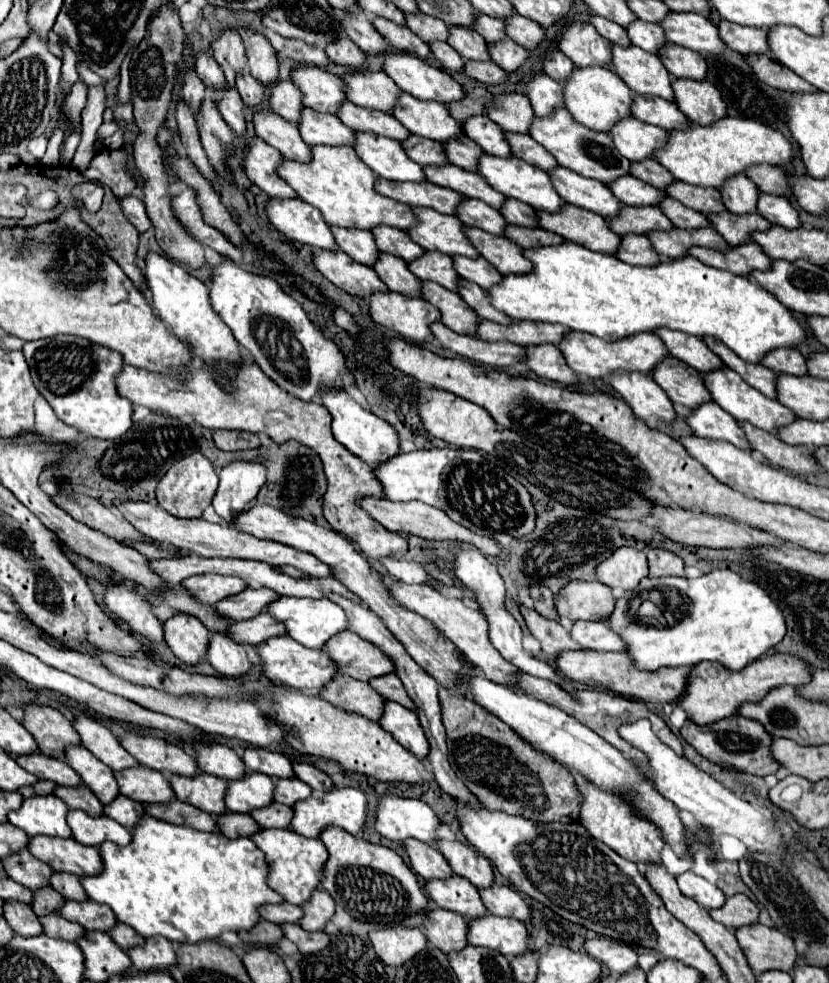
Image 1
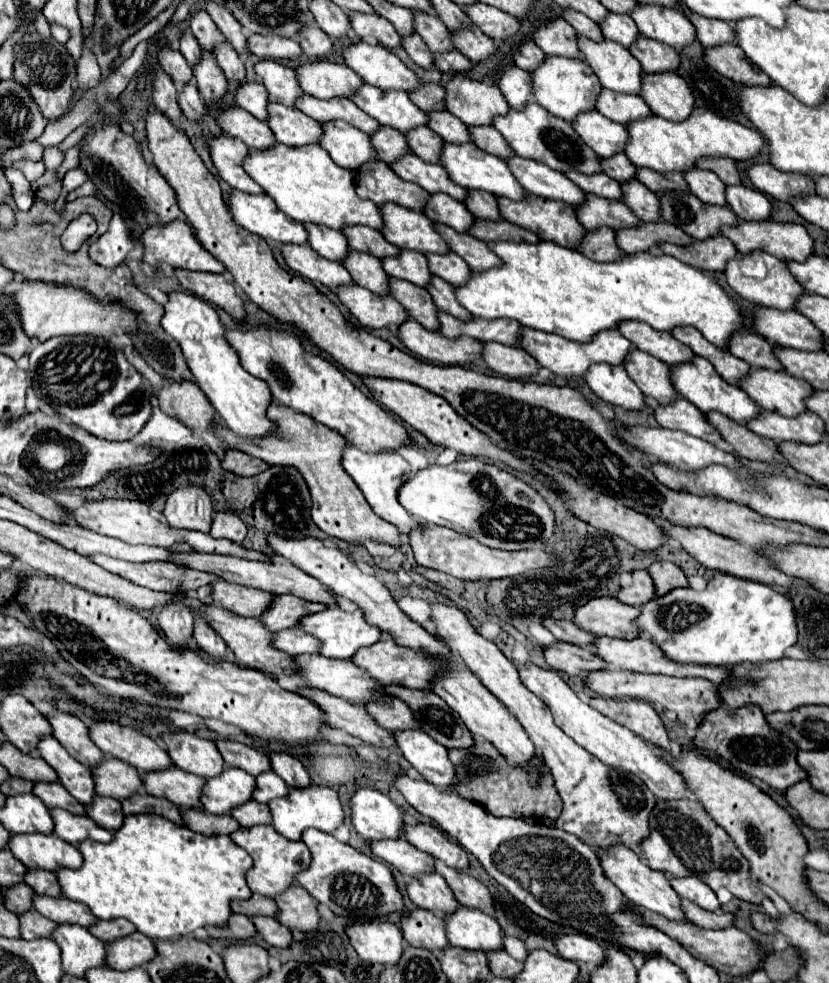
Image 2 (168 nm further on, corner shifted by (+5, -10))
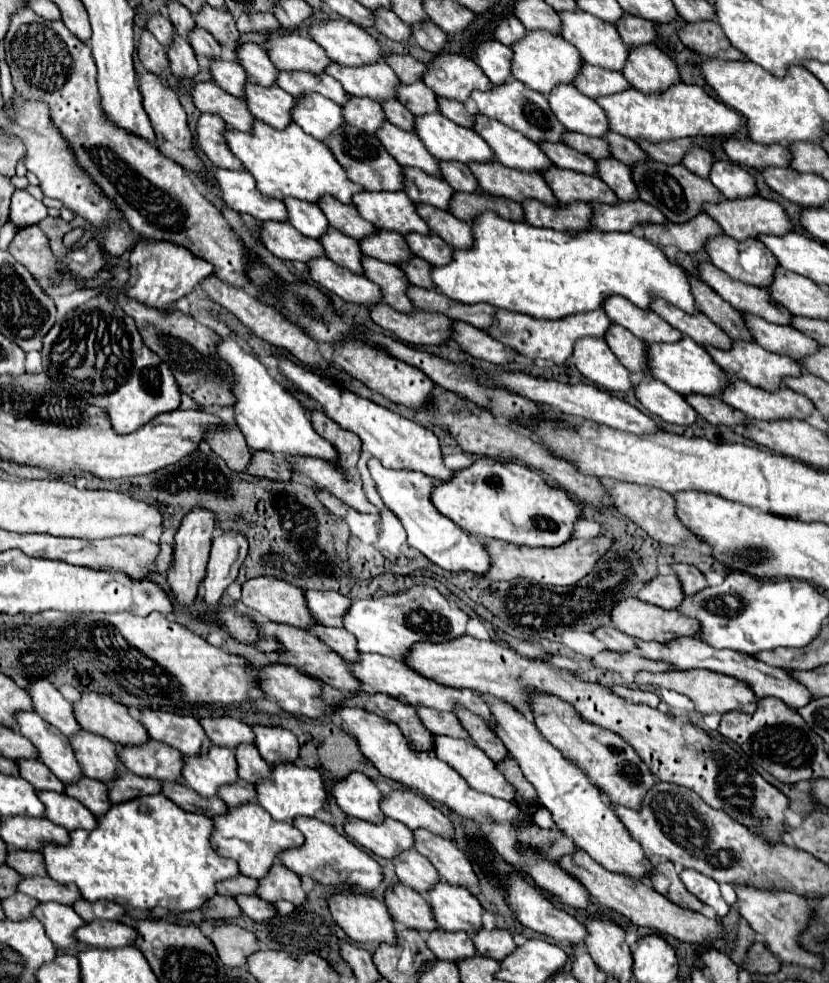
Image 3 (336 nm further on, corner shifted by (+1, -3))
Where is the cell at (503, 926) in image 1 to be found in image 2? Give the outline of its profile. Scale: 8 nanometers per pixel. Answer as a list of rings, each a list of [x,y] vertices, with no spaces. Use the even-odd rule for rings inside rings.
[[[464,906],[446,918],[446,934],[452,946],[466,950],[496,952],[504,948],[500,924],[492,916]]]

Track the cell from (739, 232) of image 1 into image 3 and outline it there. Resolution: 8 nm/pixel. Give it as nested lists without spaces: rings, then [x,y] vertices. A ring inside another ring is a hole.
[[[648,159],[646,163],[642,161],[640,165],[630,165],[634,183],[638,187],[638,195],[642,201],[656,205],[664,217],[672,223],[684,223],[690,221],[694,215],[698,215],[702,211],[704,203],[718,203],[720,201],[720,191],[702,177],[696,177],[692,171],[688,171],[682,163],[680,165],[664,165],[660,161],[652,161]]]

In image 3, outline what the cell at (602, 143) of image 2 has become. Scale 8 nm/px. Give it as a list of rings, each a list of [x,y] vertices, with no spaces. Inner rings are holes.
[[[556,85],[556,89],[548,93],[548,101],[552,113],[568,131],[590,137],[604,137],[608,131],[606,113],[594,99],[580,93],[574,85]]]

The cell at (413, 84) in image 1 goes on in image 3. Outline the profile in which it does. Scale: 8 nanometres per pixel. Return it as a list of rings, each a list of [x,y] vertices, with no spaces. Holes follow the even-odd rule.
[[[344,19],[312,23],[308,35],[340,65],[364,65],[382,59],[378,41],[358,25]]]

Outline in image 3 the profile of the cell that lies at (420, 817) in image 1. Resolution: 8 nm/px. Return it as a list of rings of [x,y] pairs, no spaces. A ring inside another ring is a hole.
[[[352,771],[348,777],[334,779],[334,783],[336,785],[330,789],[330,795],[348,817],[372,823],[384,821],[384,813],[380,811],[382,793],[374,781],[370,781],[370,777],[360,771]]]

